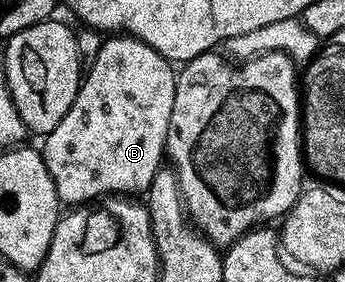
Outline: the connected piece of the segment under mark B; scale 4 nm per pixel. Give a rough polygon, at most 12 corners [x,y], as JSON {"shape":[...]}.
{"shape":[[109,35],[43,137],[62,203],[141,195],[174,62]]}

